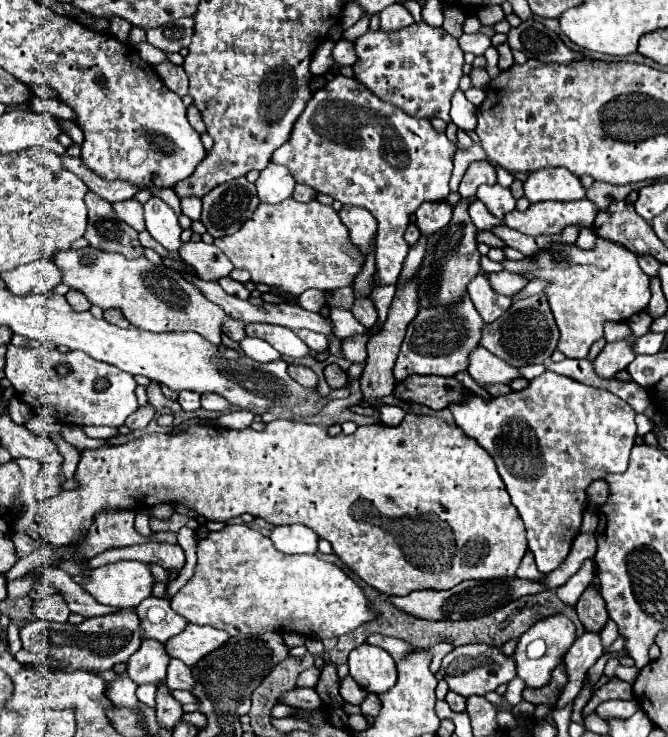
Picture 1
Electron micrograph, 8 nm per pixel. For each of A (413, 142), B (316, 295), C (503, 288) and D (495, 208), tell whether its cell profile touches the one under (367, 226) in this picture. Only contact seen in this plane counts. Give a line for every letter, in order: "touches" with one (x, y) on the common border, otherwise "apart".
A: touches (368, 211)
B: apart
C: apart
D: apart

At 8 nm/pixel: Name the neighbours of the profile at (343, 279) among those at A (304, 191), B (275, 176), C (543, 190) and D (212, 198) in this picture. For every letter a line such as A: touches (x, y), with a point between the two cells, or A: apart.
A: touches (301, 201)
B: touches (275, 203)
C: apart
D: touches (240, 226)

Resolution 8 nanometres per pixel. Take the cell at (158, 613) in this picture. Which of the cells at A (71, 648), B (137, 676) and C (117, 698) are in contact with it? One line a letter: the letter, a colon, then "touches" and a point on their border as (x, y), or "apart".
A: touches (139, 622)
B: touches (154, 639)
C: apart

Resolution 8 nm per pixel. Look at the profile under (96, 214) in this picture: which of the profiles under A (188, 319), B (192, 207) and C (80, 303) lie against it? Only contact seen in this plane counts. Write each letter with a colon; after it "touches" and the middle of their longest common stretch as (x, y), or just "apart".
A: touches (115, 252)
B: apart
C: apart

